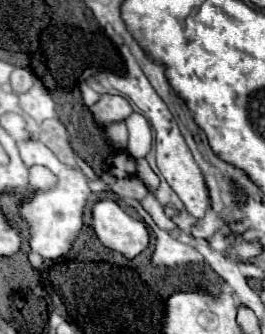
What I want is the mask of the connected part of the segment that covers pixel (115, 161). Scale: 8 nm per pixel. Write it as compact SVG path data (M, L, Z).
M118 153L118 155L114 155L114 157L112 157L110 173L112 173L114 177L128 177L128 173L134 175L134 173L136 173L136 169L134 169L134 159L128 157L128 153Z

